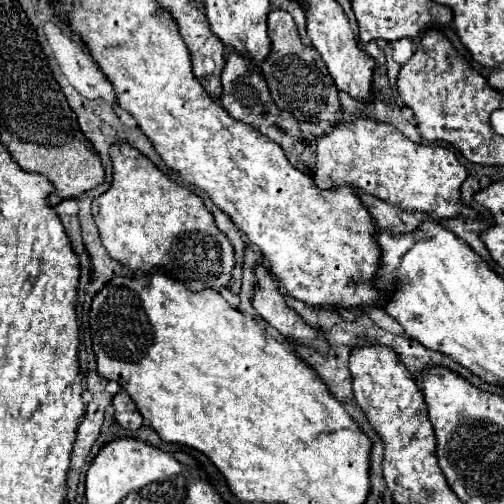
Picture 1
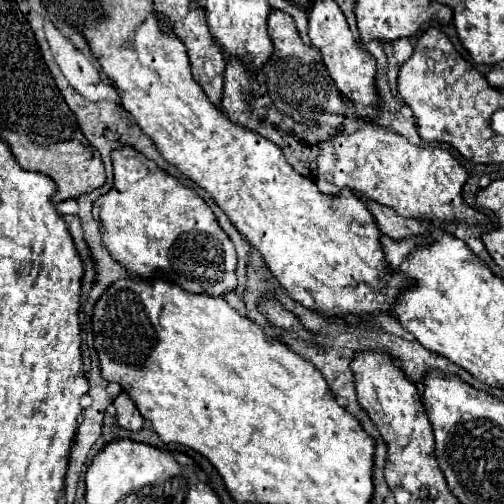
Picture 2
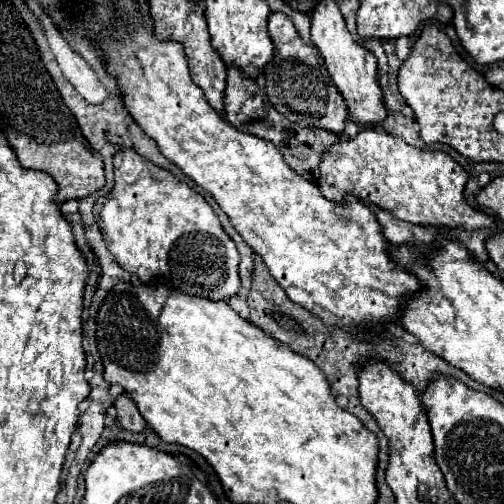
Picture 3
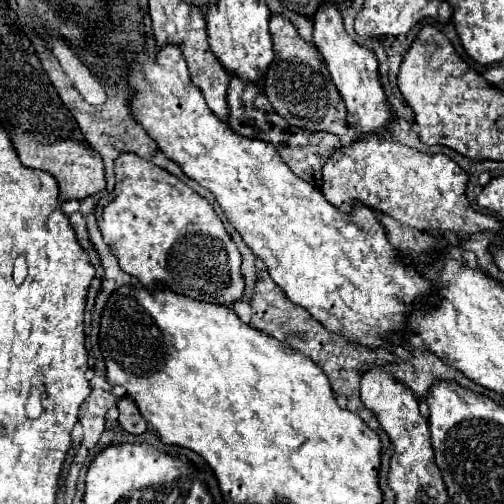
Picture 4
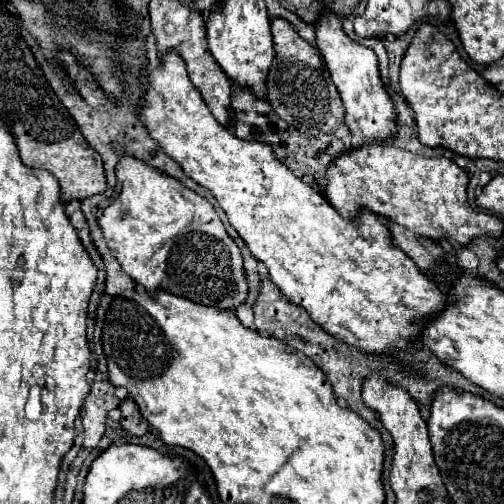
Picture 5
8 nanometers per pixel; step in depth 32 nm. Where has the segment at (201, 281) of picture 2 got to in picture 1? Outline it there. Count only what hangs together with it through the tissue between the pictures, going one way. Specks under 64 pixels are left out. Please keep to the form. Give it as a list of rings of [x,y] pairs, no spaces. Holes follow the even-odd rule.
[[[126,142],[112,144],[110,158],[114,164],[112,186],[92,202],[94,220],[106,252],[114,260],[128,264],[132,270],[150,272],[152,268],[166,268],[170,272],[176,272],[174,278],[186,282],[190,290],[202,290],[202,288],[220,290],[222,286],[228,286],[232,280],[234,250],[230,240],[216,228],[214,218],[206,210],[202,198],[192,194],[184,186],[176,184],[174,180],[170,180],[146,156],[142,156],[136,148],[132,148]]]

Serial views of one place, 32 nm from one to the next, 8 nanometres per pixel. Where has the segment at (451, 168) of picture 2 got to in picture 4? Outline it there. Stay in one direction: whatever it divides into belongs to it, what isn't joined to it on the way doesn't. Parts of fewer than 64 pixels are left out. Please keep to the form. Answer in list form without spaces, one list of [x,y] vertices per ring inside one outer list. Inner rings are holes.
[[[376,132],[362,134],[352,144],[344,144],[336,148],[332,156],[326,160],[326,164],[322,166],[322,194],[328,202],[338,206],[340,210],[348,210],[352,202],[358,200],[366,204],[368,208],[390,214],[402,224],[408,224],[418,230],[434,232],[434,234],[454,232],[456,236],[464,236],[464,234],[474,234],[482,230],[500,230],[500,222],[494,216],[474,212],[474,208],[464,196],[466,182],[468,182],[468,174],[446,154],[422,154],[392,138],[380,136],[380,134],[376,136]]]

